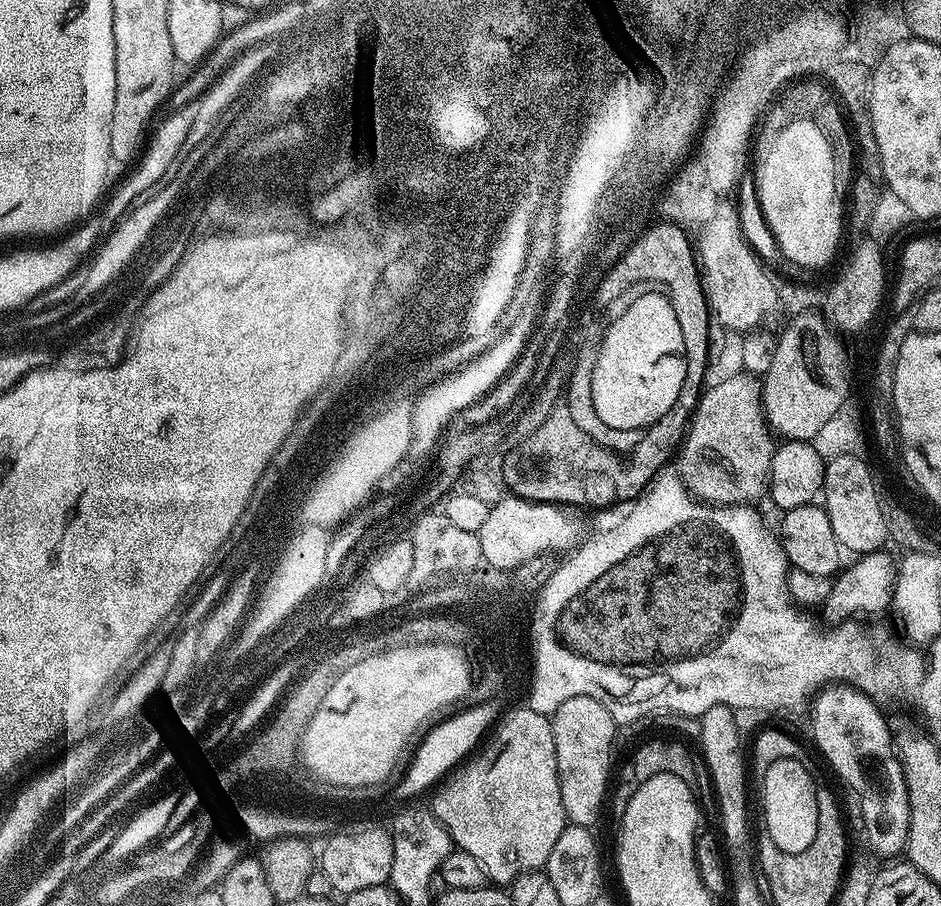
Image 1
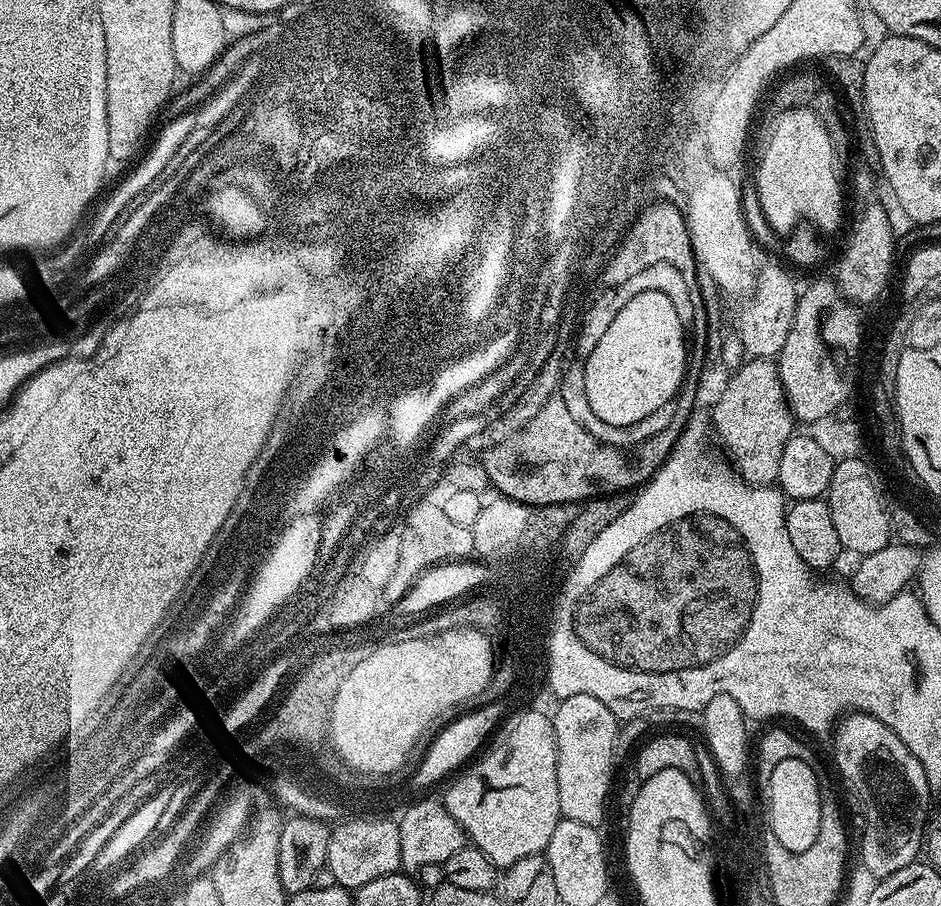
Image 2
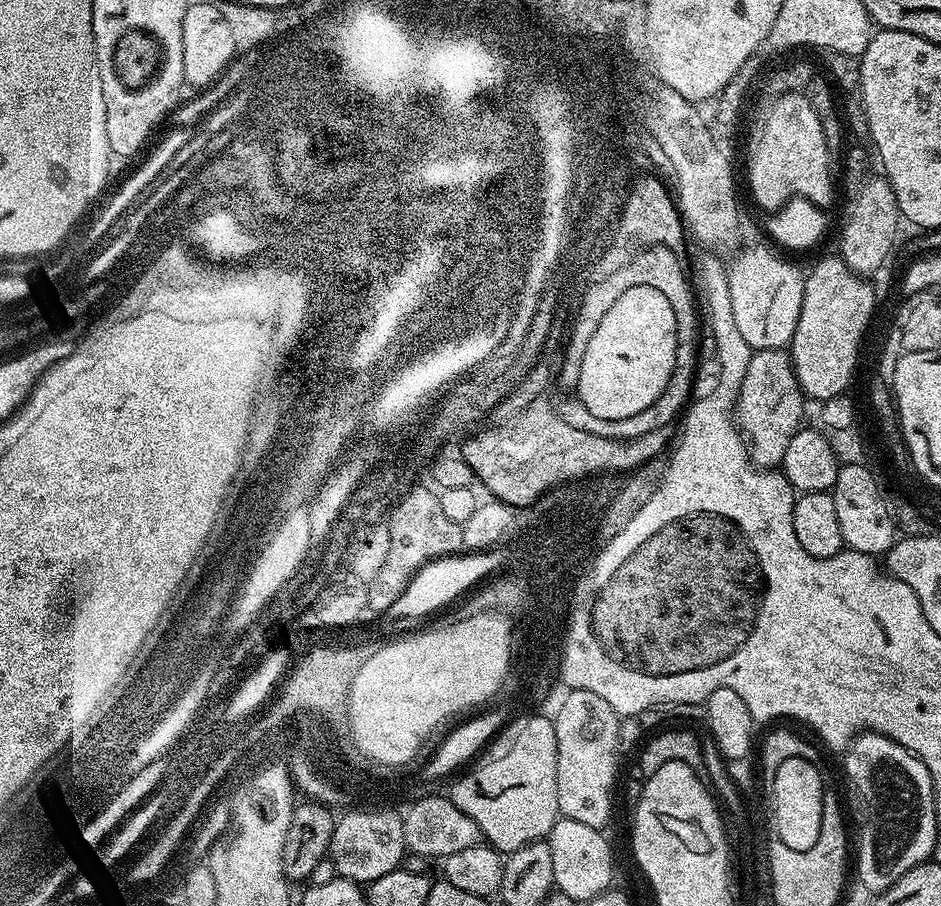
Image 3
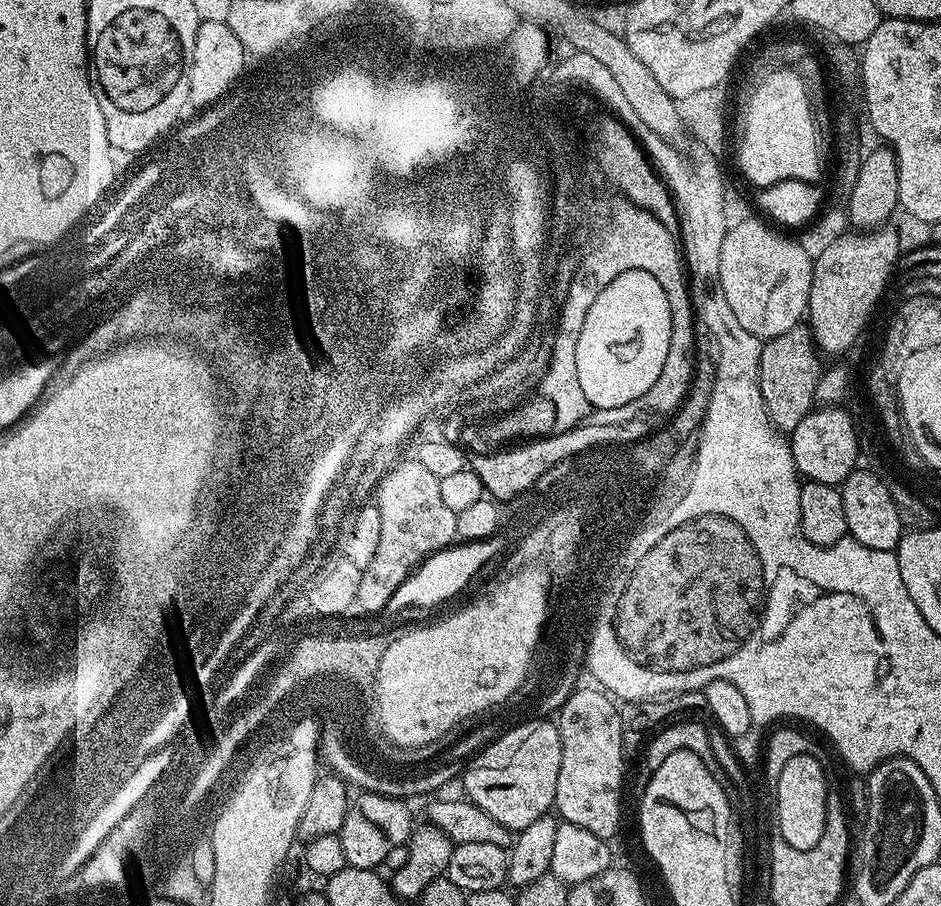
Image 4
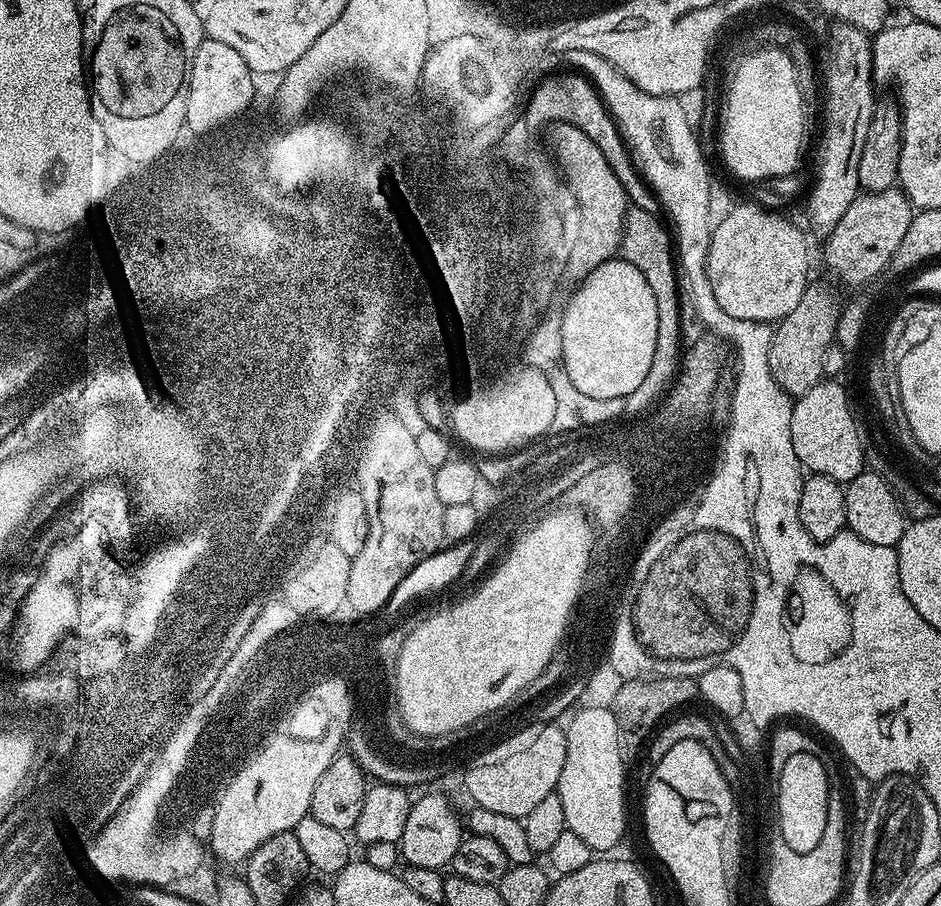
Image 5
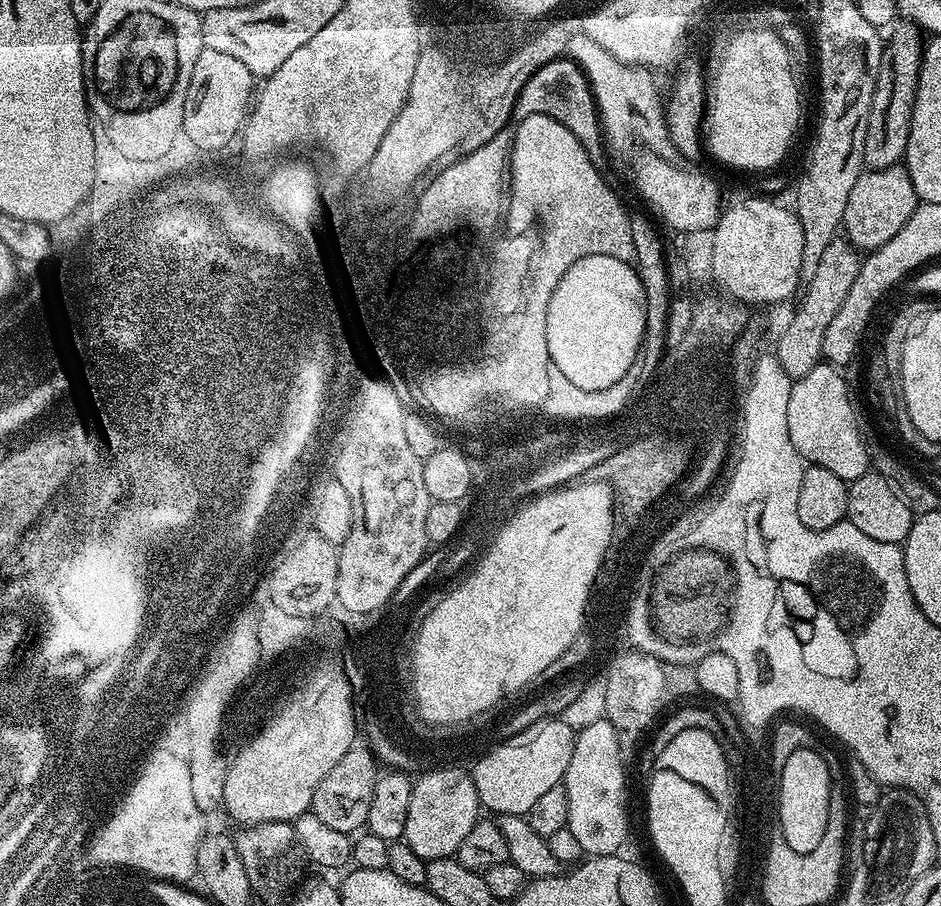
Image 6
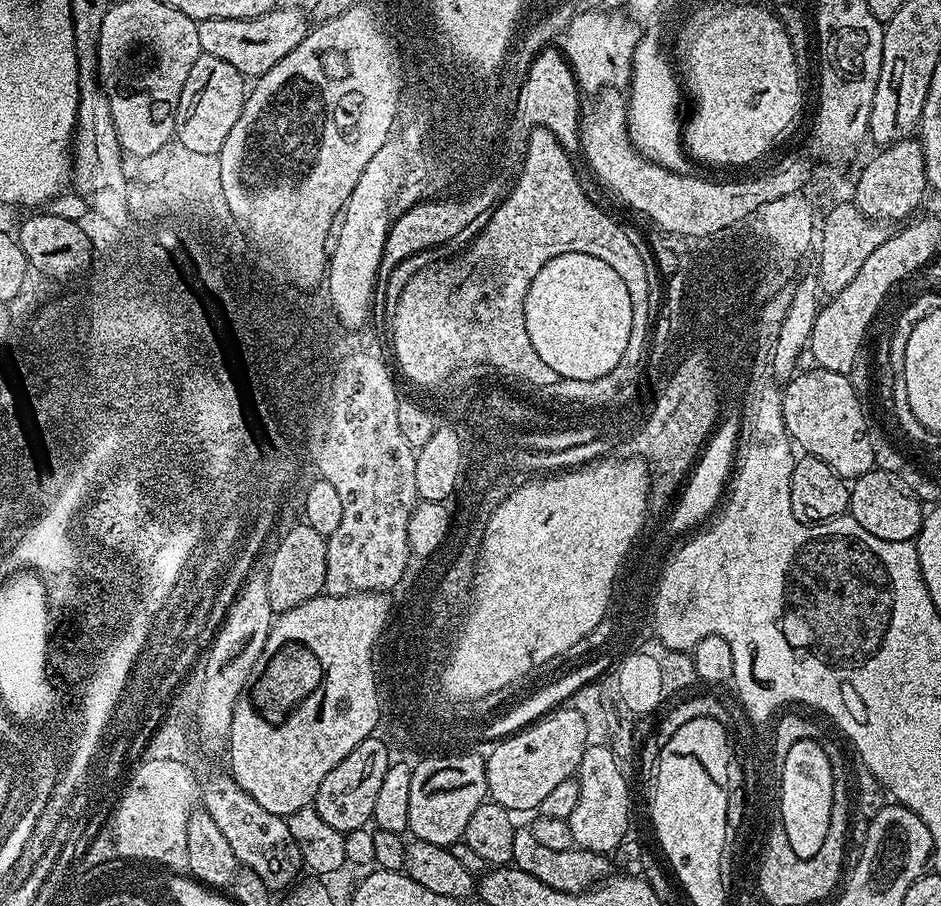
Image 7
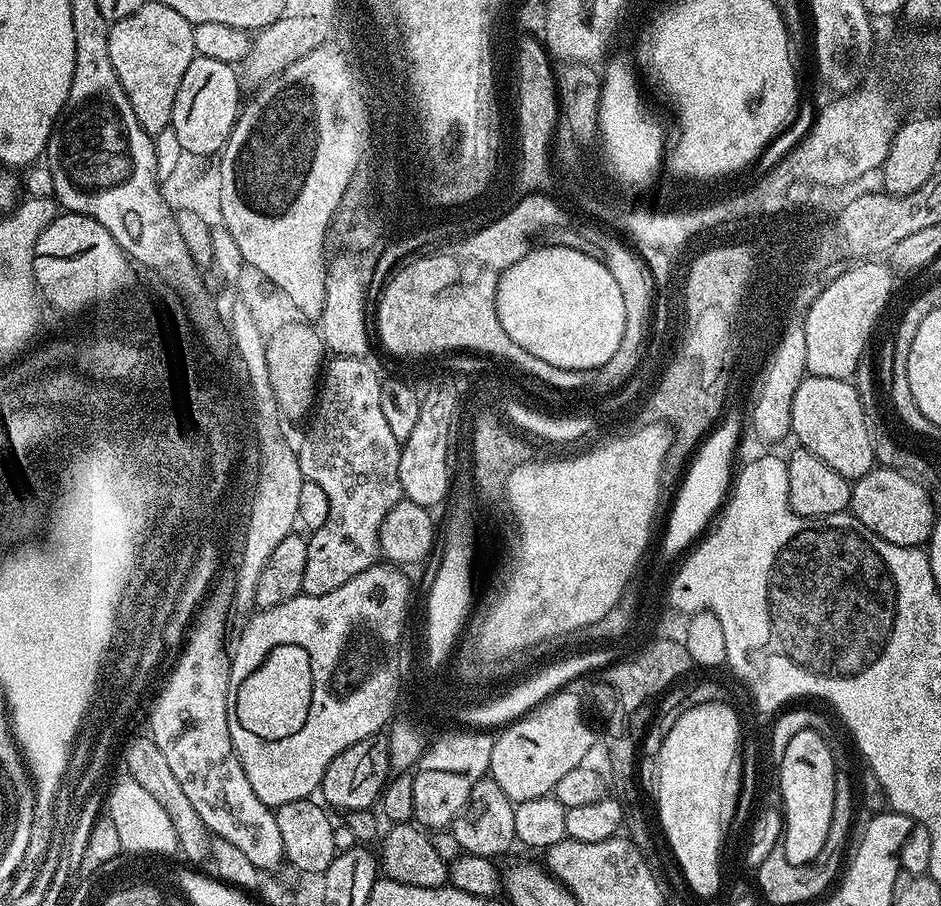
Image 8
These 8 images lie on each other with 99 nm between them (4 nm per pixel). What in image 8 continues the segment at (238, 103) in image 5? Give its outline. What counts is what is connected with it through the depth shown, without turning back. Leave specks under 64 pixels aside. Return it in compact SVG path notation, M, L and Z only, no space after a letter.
M197 55L190 66L186 66L182 86L178 86L178 98L174 98L170 125L171 135L179 143L182 152L207 158L215 157L223 149L240 117L240 84L242 80L237 69L226 62L218 62L218 58Z

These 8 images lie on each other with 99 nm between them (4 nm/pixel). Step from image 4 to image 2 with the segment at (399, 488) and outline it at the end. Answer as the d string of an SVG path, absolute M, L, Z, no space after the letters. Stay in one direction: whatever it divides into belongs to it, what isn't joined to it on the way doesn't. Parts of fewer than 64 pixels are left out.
M425 502L421 508L412 513L409 520L412 527L404 543L403 556L400 557L400 569L388 585L388 598L399 601L409 592L424 572L436 565L449 562L467 561L474 553L474 538L471 528L458 526L446 514L446 510L439 503Z

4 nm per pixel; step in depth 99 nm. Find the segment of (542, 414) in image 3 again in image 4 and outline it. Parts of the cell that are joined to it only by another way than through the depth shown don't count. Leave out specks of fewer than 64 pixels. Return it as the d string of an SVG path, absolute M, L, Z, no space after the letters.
M637 418L634 420L627 420L625 424L614 424L609 422L604 428L589 428L586 422L578 424L575 428L568 430L567 432L558 432L549 436L541 436L539 438L529 439L527 442L520 442L516 445L517 448L510 448L512 446L504 446L499 450L501 452L484 452L481 456L471 457L470 467L474 473L478 476L484 486L485 493L491 499L497 502L503 502L503 500L512 500L515 496L523 497L525 493L532 490L539 479L542 478L542 474L546 474L548 470L555 463L562 461L571 461L574 456L580 456L583 452L588 452L591 448L603 449L605 446L619 446L622 444L634 444L640 440L649 439L650 428L648 428L647 419Z

